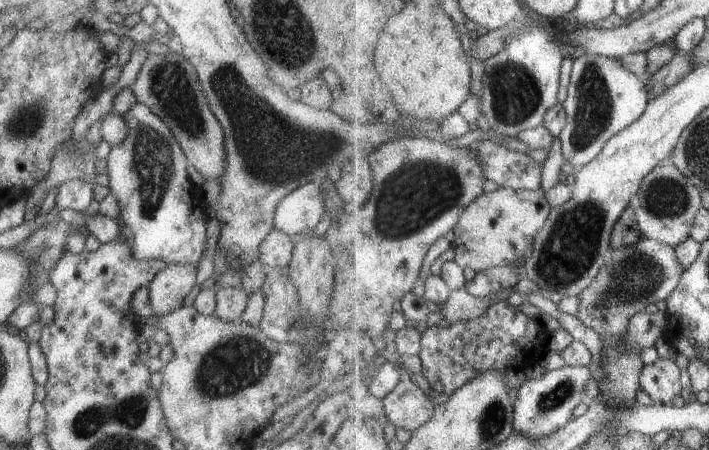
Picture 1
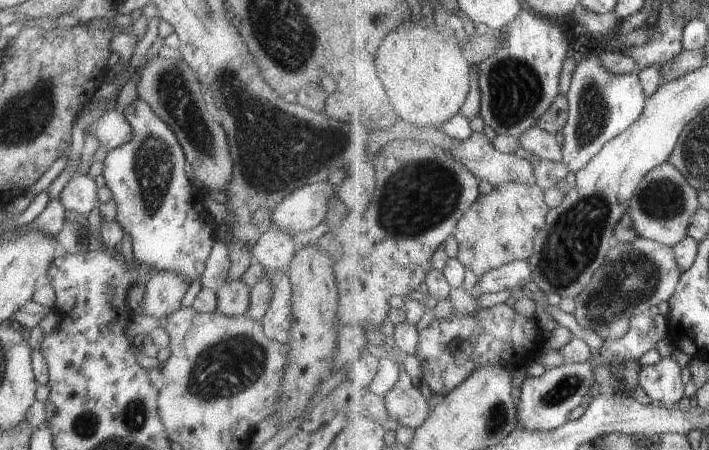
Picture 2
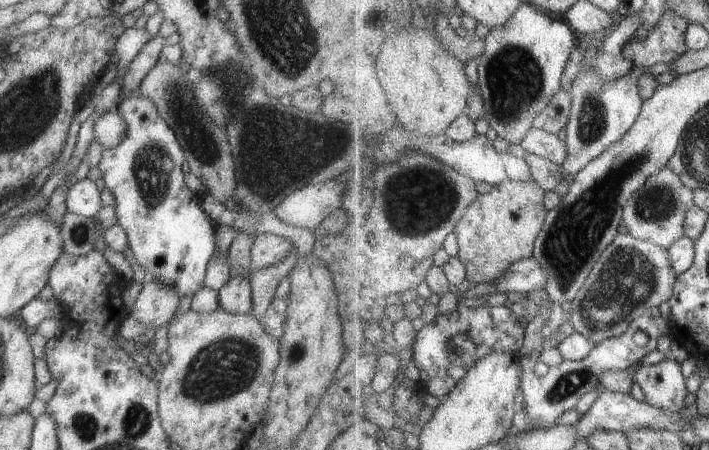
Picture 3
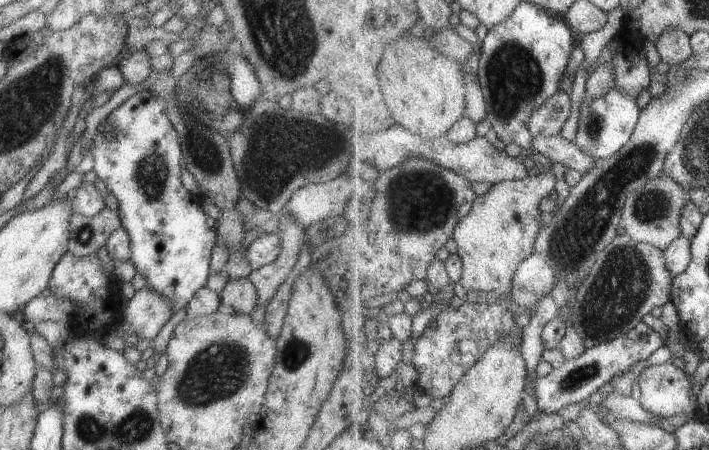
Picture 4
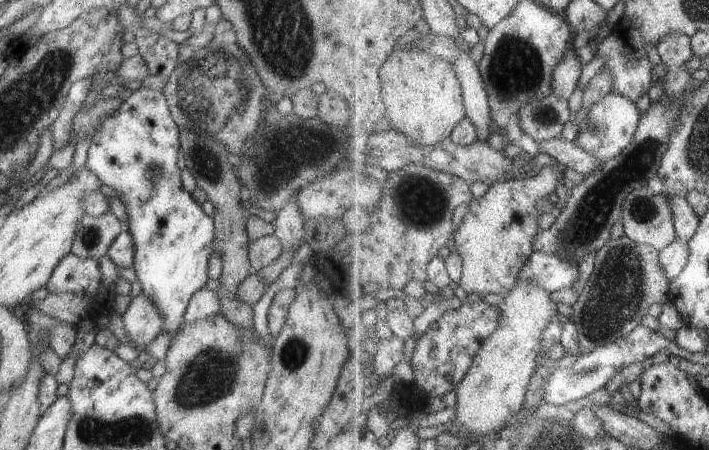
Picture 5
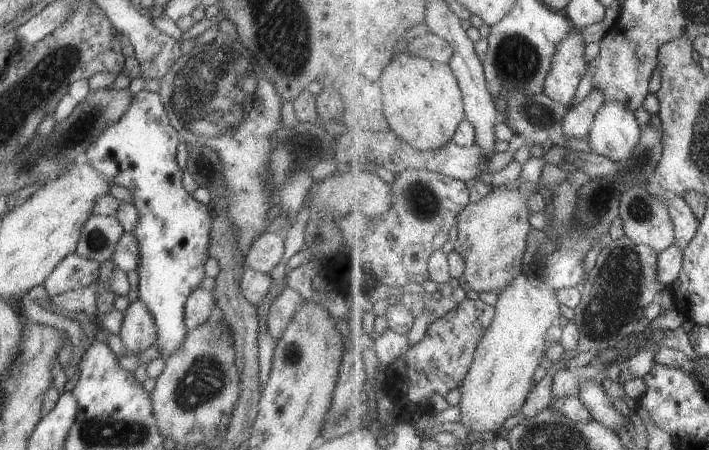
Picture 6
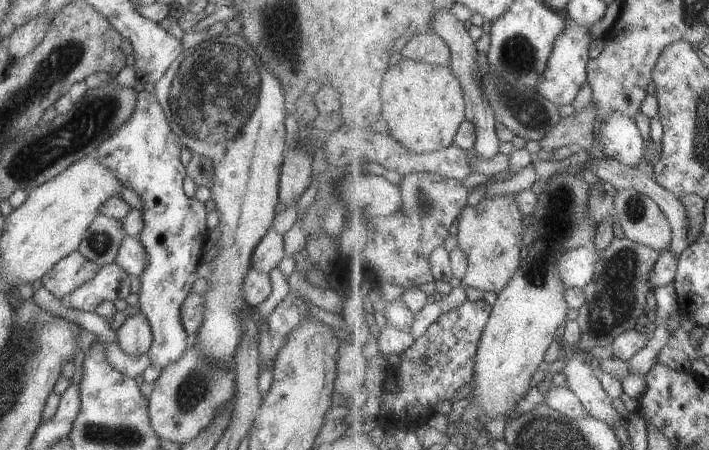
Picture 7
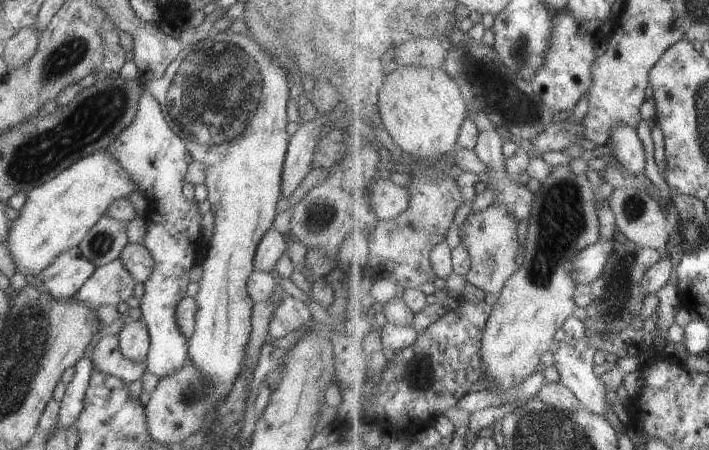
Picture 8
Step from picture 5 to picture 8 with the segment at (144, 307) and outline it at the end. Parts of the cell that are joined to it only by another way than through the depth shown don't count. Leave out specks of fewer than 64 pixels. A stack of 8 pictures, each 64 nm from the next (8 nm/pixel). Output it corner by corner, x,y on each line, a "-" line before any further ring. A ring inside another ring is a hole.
139,317
134,320
126,319
116,337
119,350
125,358
135,362
146,359
150,338
146,326

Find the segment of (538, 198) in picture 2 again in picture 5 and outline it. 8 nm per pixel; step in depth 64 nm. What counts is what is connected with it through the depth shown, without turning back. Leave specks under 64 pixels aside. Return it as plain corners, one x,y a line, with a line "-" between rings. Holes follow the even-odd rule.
556,166
543,167
534,177
522,176
521,178
497,181
490,185
488,191
465,207
461,212
462,220
453,234
455,248
464,260
464,271
459,285
466,293
475,292
480,296
489,293
497,293
503,298
515,288
520,280
520,272
528,263
533,254
534,240
537,238
539,229
539,210
537,200
548,196
553,198
553,192
559,184
559,174

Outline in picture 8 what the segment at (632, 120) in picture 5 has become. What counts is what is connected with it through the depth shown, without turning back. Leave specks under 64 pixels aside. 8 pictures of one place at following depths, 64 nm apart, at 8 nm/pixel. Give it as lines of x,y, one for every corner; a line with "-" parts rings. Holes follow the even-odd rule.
619,123
614,129
610,130
610,137
607,144
611,149
611,154
621,163
630,173
641,176
645,174
645,148
639,138
637,128
627,123

